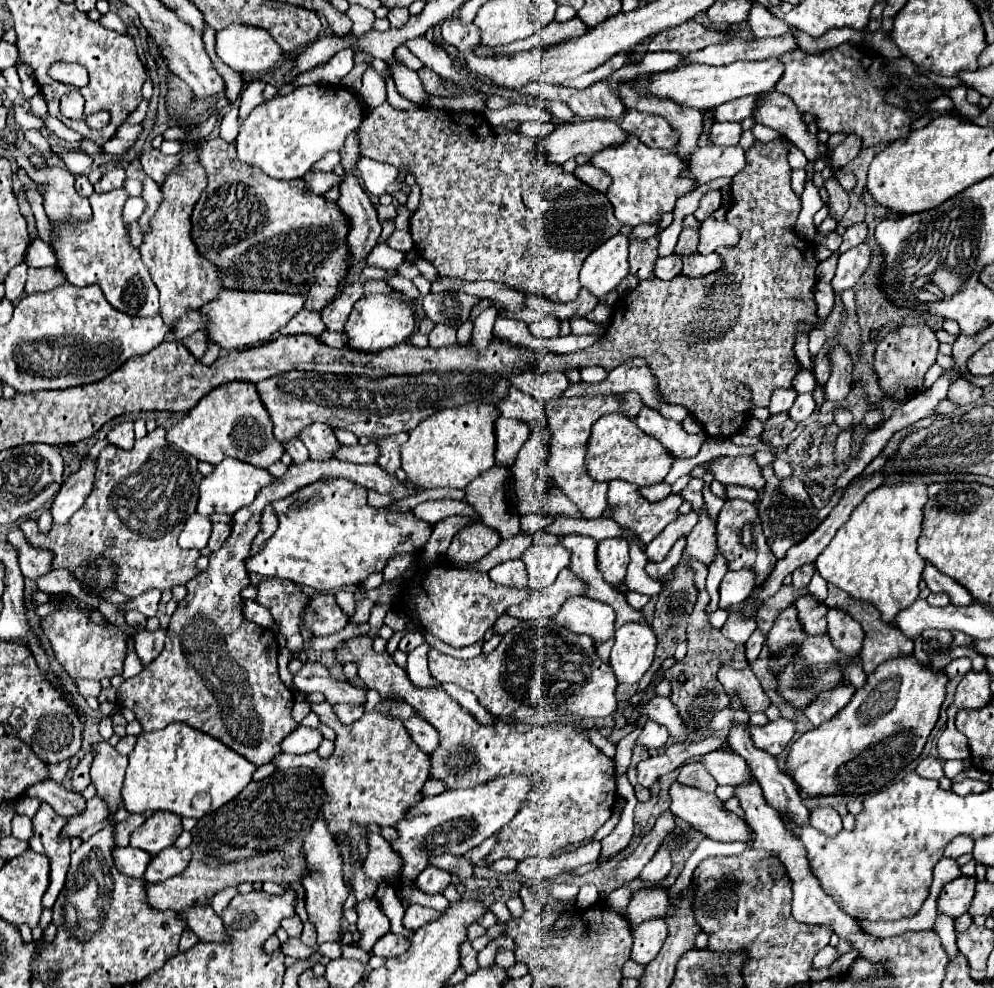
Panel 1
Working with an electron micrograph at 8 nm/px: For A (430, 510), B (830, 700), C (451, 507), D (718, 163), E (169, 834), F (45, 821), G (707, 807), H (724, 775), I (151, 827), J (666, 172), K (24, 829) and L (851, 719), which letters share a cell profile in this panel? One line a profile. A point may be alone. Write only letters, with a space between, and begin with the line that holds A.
A C
B
D
E I
F
G
H
J
K
L

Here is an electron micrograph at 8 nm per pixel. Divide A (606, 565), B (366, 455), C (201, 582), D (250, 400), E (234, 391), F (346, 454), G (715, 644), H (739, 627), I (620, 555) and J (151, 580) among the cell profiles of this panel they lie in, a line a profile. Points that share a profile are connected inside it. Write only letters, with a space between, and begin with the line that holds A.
A I
B F
C
D E
G
H
J

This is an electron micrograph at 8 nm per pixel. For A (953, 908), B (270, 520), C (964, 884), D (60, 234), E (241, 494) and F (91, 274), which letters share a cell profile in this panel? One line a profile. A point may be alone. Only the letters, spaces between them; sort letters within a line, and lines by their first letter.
A C
B
D F
E

